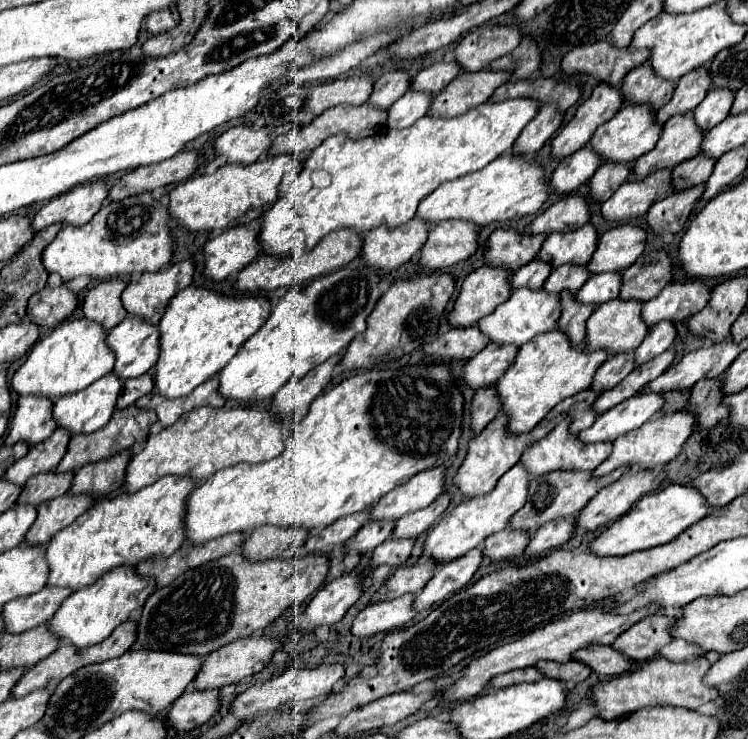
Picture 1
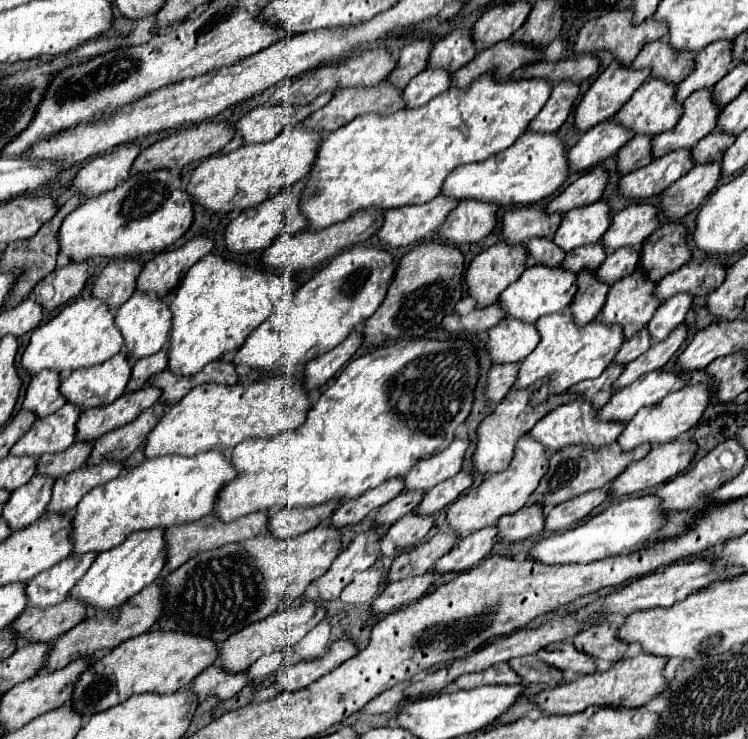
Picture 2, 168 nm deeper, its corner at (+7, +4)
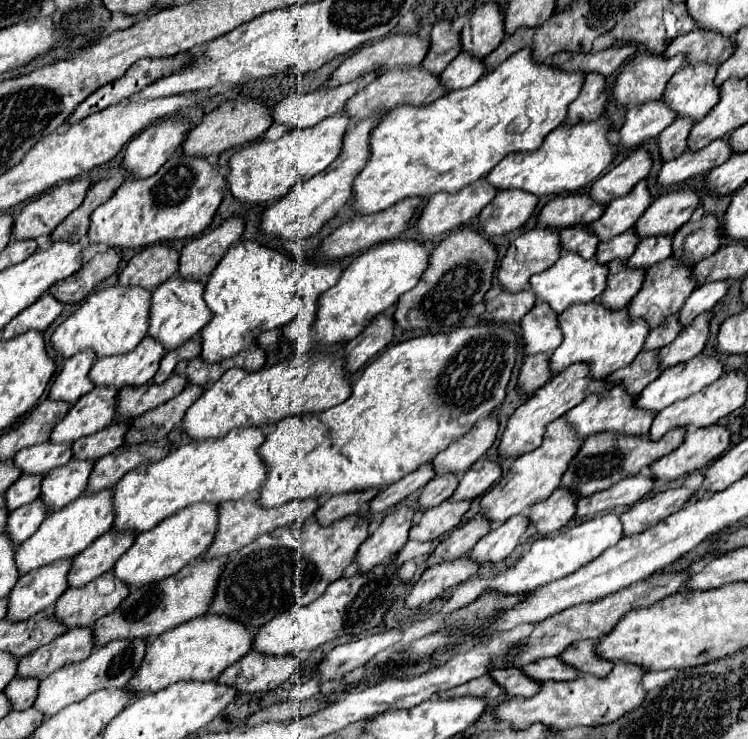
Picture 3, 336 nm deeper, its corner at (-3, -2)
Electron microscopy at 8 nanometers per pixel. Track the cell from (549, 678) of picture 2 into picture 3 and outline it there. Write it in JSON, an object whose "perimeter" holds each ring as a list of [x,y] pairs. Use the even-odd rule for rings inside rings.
{"perimeter":[[[504,667],[504,669],[496,669],[488,673],[502,689],[508,697],[532,697],[538,689],[540,683],[532,683],[532,679],[528,679],[518,667]]]}

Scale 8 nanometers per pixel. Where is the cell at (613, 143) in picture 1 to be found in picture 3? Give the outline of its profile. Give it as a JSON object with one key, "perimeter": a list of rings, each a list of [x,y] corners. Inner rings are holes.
{"perimeter":[[[714,63],[684,65],[664,91],[666,103],[678,115],[700,121],[720,101],[720,87],[714,85],[716,69],[718,65]]]}

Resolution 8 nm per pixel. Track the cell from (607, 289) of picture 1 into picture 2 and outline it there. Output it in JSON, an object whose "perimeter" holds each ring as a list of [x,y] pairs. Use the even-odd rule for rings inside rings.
{"perimeter":[[[622,247],[604,259],[604,263],[596,269],[594,277],[606,285],[612,285],[622,277],[628,277],[630,273],[634,273],[638,259],[640,259],[640,251],[632,247]]]}

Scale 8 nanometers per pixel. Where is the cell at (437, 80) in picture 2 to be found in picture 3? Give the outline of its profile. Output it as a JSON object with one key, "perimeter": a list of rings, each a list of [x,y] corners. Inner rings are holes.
{"perimeter":[[[462,51],[440,75],[440,81],[448,91],[452,89],[464,89],[468,85],[474,85],[482,75],[486,73],[486,65],[482,59],[472,57],[470,53]]]}

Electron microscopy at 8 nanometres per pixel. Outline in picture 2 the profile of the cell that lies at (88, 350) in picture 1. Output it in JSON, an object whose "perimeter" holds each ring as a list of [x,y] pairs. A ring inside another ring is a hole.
{"perimeter":[[[88,297],[88,299],[78,299],[72,305],[66,305],[54,319],[50,319],[44,325],[38,325],[32,331],[20,367],[30,375],[36,375],[44,369],[52,369],[64,377],[76,369],[100,365],[120,351],[122,351],[122,335],[114,327],[112,311],[102,301]]]}

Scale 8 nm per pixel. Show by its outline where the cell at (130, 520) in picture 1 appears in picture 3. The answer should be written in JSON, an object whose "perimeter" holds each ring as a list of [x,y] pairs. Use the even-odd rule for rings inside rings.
{"perimeter":[[[240,427],[232,429],[230,433],[224,435],[224,439],[204,439],[204,441],[190,441],[186,445],[180,445],[176,451],[168,453],[164,459],[156,463],[146,463],[140,465],[136,471],[130,471],[120,479],[114,487],[114,509],[116,509],[116,519],[114,519],[114,529],[126,531],[134,529],[138,533],[152,529],[156,523],[162,519],[174,515],[178,509],[188,507],[190,503],[196,501],[208,501],[208,503],[222,503],[222,501],[232,501],[232,499],[242,499],[254,491],[258,491],[264,481],[268,467],[262,463],[258,455],[258,447],[264,443],[264,427]]]}

